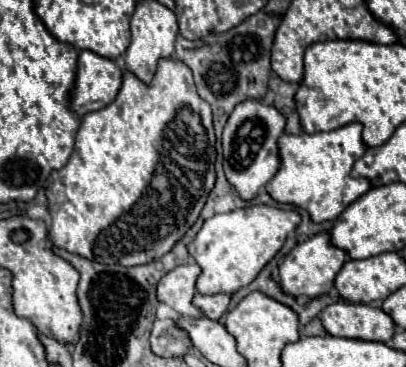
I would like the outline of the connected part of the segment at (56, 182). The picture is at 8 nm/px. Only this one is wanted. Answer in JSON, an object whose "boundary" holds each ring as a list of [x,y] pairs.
{"boundary":[[[178,60],[158,62],[154,80],[148,86],[138,82],[134,74],[124,72],[124,82],[116,100],[82,118],[70,160],[48,176],[46,198],[52,216],[50,242],[100,264],[138,266],[164,256],[196,222],[214,188],[214,144],[210,106],[198,98],[186,64]]]}

